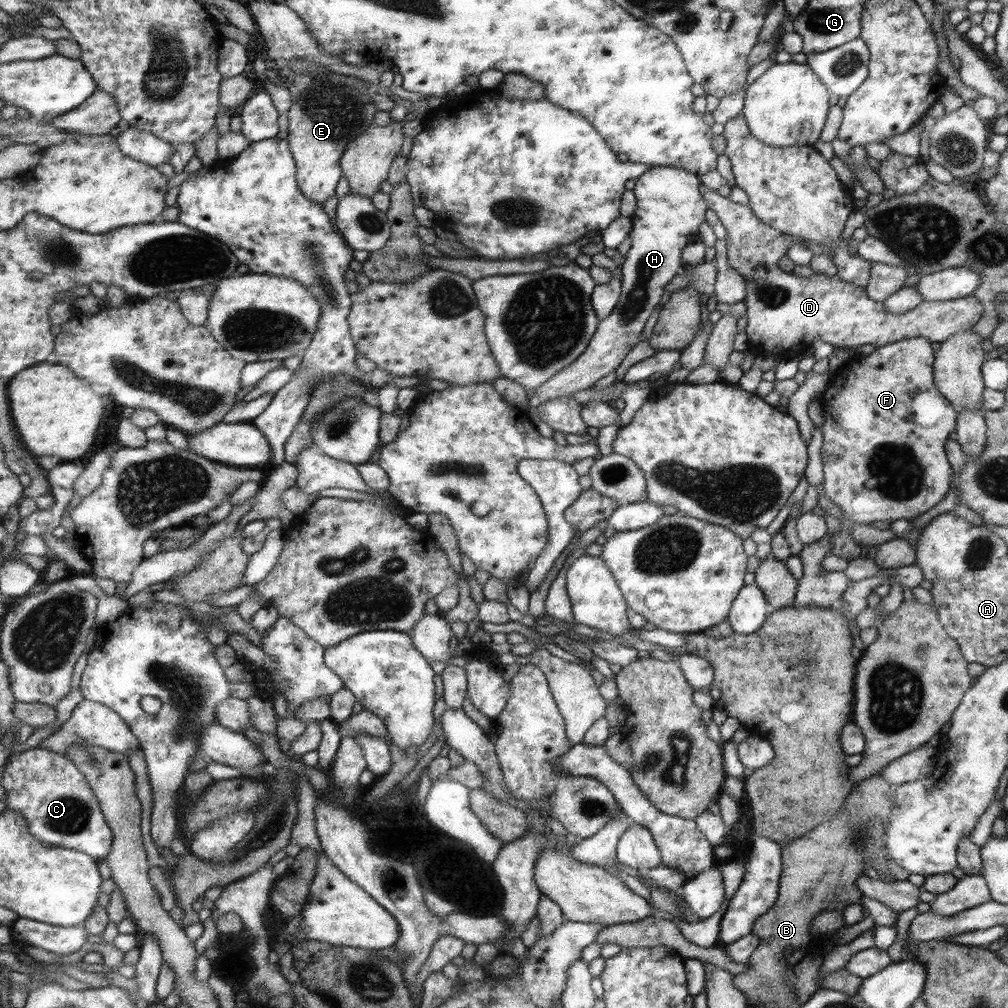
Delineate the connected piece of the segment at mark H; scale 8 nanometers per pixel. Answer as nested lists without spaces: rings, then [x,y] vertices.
[[[657,166],[635,179],[634,186],[636,208],[630,216],[630,248],[620,266],[622,280],[617,302],[606,317],[598,320],[589,344],[572,364],[533,388],[534,395],[528,398],[528,406],[539,407],[541,402],[587,390],[599,378],[617,370],[629,350],[642,338],[641,330],[659,302],[665,284],[681,273],[683,248],[698,240],[698,228],[704,221],[706,204],[699,192],[697,177],[679,168]]]

